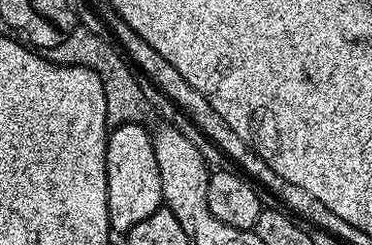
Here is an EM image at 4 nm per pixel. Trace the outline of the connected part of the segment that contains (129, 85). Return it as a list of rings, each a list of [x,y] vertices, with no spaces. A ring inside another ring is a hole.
[[[77,26],[55,47],[43,50],[42,55],[48,61],[59,65],[84,66],[94,71],[103,83],[103,91],[106,93],[107,121],[109,126],[133,124],[141,122],[150,108],[139,85],[137,74],[133,71],[127,58],[119,51],[119,48],[103,35],[92,33],[87,27]]]

